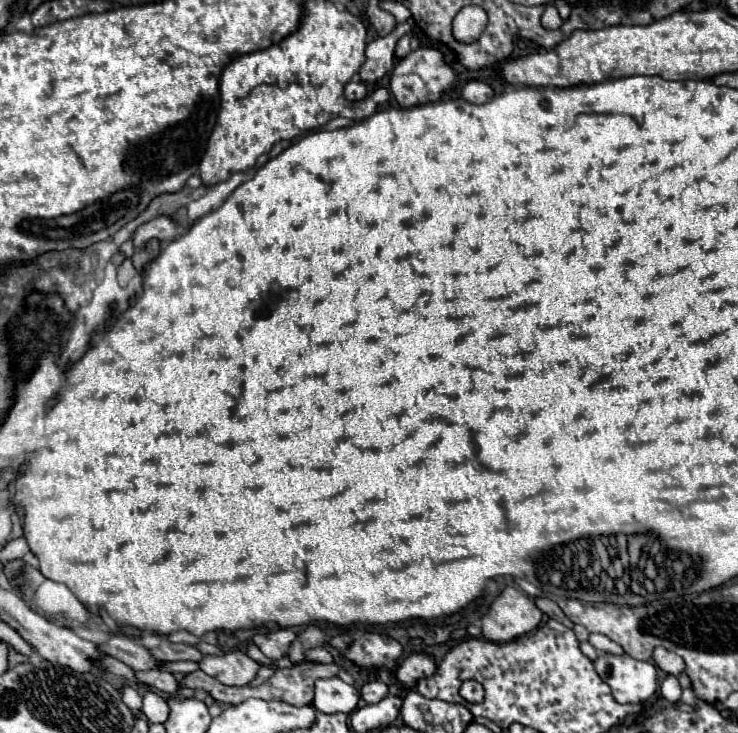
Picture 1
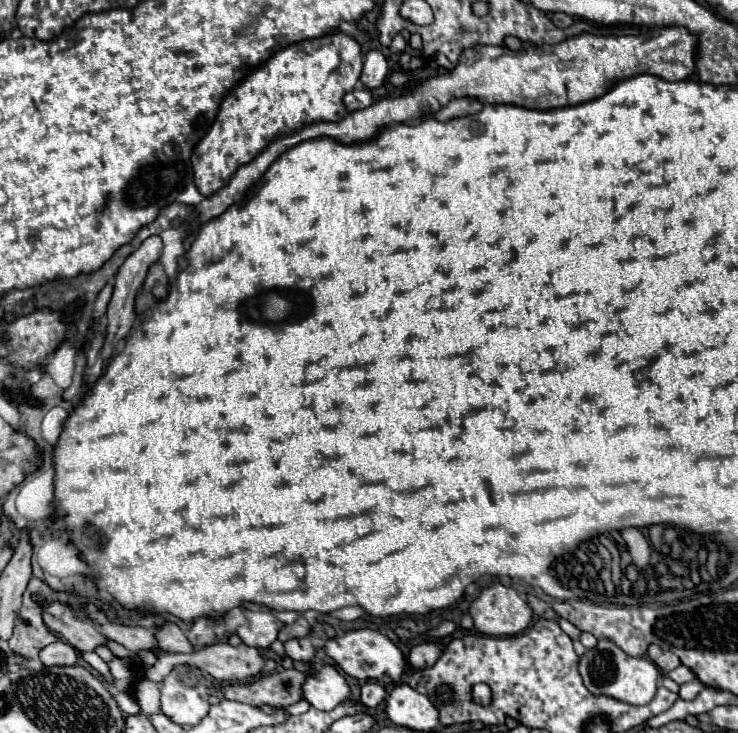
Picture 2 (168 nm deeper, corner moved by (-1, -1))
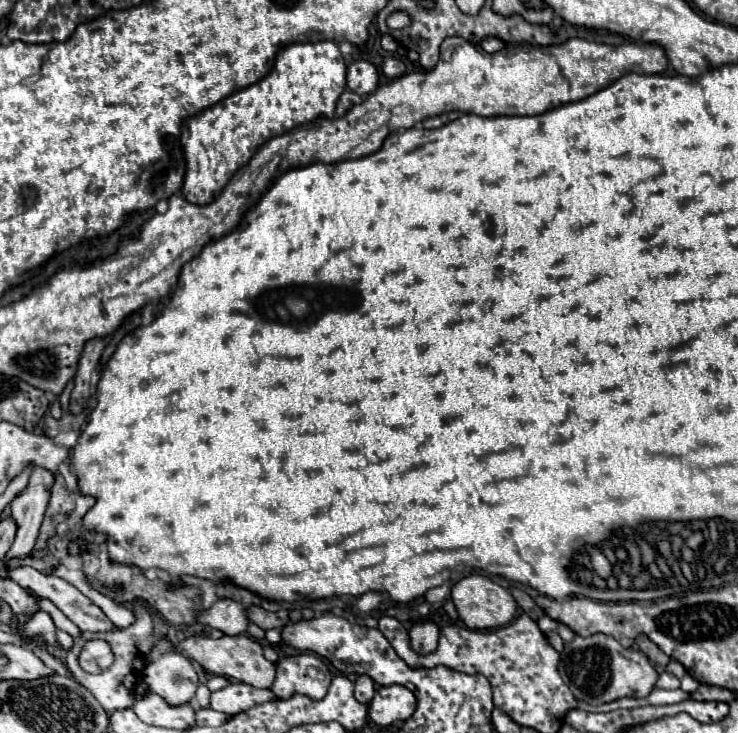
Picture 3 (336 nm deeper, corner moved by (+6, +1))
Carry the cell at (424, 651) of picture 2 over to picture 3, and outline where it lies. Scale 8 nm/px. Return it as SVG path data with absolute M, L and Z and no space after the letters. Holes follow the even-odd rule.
M425 619L425 621L415 623L415 625L411 627L409 635L411 635L411 647L413 647L417 653L425 655L425 653L435 651L437 639L439 639L439 627L437 627L433 621L427 621L427 619Z

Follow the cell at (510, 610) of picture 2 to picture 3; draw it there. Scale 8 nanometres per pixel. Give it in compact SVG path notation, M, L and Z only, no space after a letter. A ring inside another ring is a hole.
M469 575L457 581L451 589L451 599L457 607L459 617L469 629L495 629L509 623L517 611L517 603L507 589L493 583L485 575Z

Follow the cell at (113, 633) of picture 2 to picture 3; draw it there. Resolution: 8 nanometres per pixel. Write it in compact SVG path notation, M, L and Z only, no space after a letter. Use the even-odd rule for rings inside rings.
M9 567L9 569L5 569L5 573L7 573L7 577L11 577L21 587L31 587L39 597L45 597L45 599L53 601L67 615L67 619L71 619L81 631L109 631L109 629L115 629L115 625L105 617L105 613L95 603L91 603L79 589L69 585L67 581L63 581L55 575L45 575L45 573L41 573L33 567Z

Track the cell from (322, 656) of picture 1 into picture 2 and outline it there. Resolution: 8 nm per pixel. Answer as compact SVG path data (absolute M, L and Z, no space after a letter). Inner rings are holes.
M308 637L286 641L284 649L286 649L288 657L292 657L294 661L302 661L302 663L312 663L314 653L316 653L316 649L314 649L314 645L310 643Z

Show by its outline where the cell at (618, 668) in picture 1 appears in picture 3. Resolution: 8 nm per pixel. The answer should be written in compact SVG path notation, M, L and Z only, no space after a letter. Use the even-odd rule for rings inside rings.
M603 633L591 637L575 635L561 653L559 673L573 695L589 705L601 705L621 697L647 697L657 683L657 671L645 653L625 649L619 641Z

